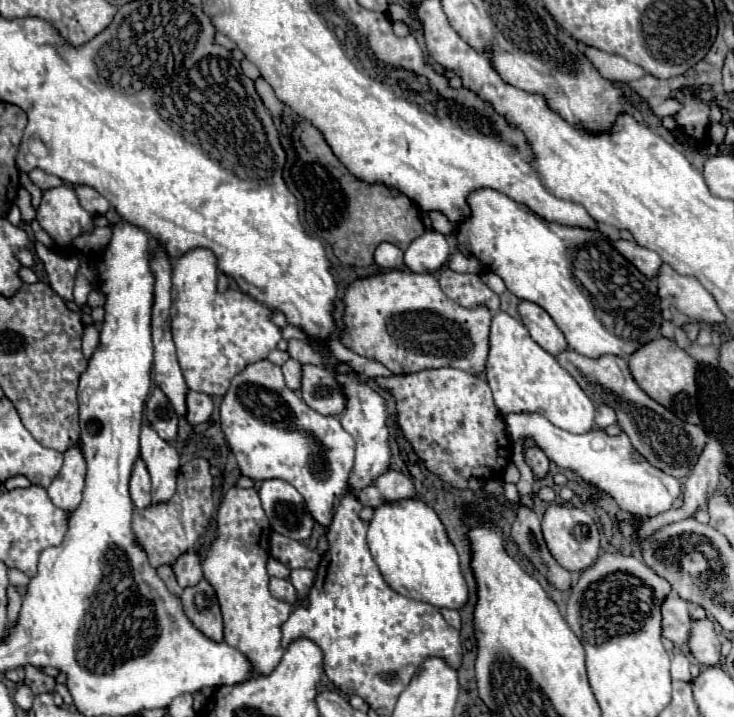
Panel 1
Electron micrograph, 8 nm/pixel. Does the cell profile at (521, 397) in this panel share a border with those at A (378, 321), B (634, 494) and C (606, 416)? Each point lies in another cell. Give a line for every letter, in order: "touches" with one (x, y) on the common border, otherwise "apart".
A: touches (488, 345)
B: touches (550, 421)
C: touches (594, 416)

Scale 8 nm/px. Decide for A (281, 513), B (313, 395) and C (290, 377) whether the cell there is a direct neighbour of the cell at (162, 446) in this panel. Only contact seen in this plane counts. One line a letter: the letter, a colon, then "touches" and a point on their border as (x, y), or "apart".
A: apart
B: apart
C: apart

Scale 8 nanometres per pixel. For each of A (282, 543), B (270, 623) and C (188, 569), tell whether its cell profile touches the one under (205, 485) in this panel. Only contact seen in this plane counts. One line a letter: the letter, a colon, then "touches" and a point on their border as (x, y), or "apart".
A: apart
B: touches (215, 512)
C: touches (182, 554)

